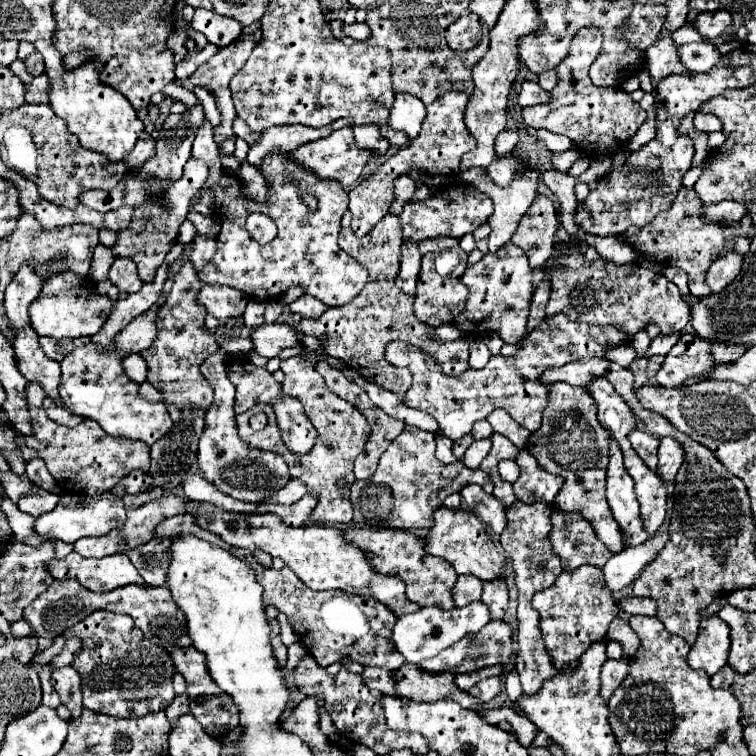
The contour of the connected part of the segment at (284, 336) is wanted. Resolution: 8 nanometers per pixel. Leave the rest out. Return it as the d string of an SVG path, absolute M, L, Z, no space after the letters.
M263 324L251 332L253 348L265 358L277 356L285 348L299 346L299 334L289 324Z

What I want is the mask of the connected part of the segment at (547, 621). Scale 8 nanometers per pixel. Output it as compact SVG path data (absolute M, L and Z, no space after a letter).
M581 566L577 570L561 572L553 586L533 596L533 608L541 616L541 630L545 650L553 658L555 668L571 668L577 658L597 640L605 640L605 628L617 618L617 600L609 592L603 580L603 572L597 566Z

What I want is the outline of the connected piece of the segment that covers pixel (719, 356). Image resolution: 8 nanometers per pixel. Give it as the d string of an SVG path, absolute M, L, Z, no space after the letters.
M711 340L709 342L711 346L711 356L715 362L725 362L725 360L737 360L737 356L741 356L741 352L745 352L747 346L743 344L725 344L725 342L719 342L719 340Z

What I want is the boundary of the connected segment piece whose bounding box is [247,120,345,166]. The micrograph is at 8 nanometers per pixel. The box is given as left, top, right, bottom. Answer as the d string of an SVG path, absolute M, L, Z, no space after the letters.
M335 120L323 128L311 128L311 126L303 126L303 124L289 124L289 126L271 126L265 132L259 134L259 140L255 144L249 146L249 154L247 154L247 162L253 166L259 166L261 158L267 156L273 150L297 150L299 146L325 138L331 132L345 128L345 120Z

